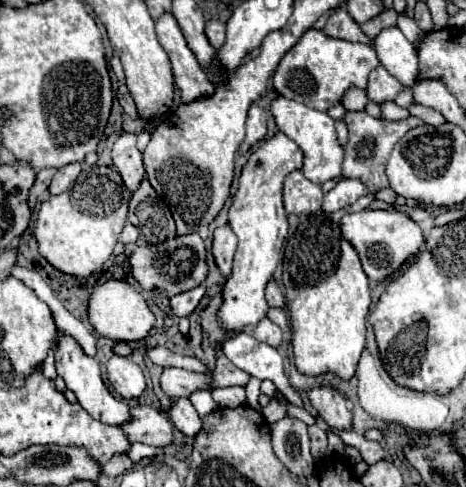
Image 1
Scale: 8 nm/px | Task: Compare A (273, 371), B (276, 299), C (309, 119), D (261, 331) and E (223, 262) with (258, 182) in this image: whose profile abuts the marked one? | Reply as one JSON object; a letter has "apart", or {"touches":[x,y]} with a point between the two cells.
{"A":{"touches":[236,333]},"B":{"touches":[264,293]},"C":{"touches":[296,144]},"D":{"touches":[259,320]},"E":{"touches":[236,247]}}

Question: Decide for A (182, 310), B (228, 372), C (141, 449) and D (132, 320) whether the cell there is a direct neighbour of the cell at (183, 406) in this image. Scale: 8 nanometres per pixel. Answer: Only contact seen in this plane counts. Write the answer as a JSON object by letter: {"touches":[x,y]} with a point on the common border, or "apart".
{"A":"apart","B":"apart","C":"apart","D":"apart"}

